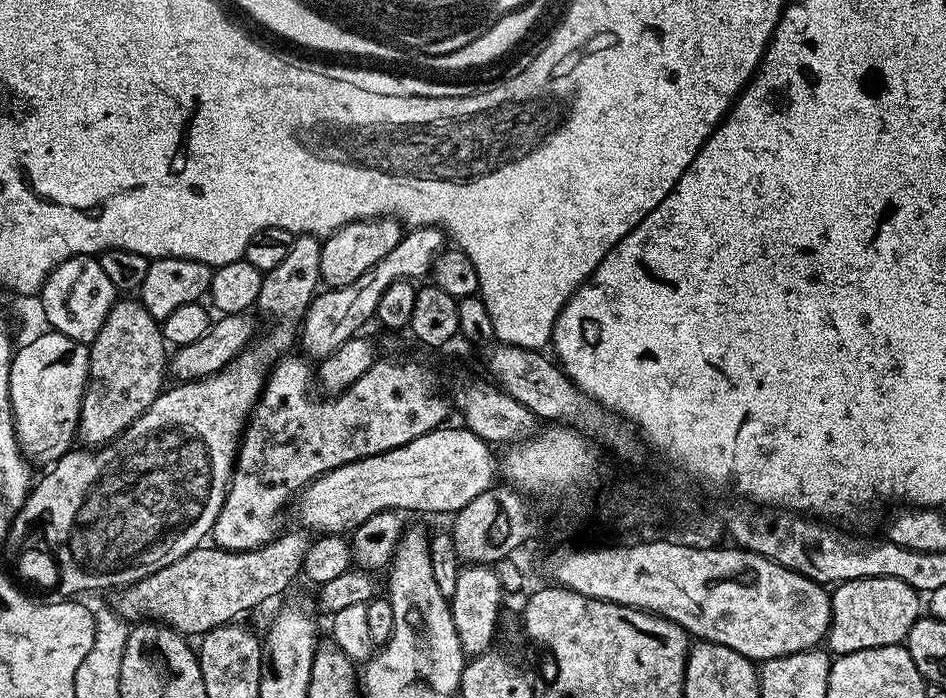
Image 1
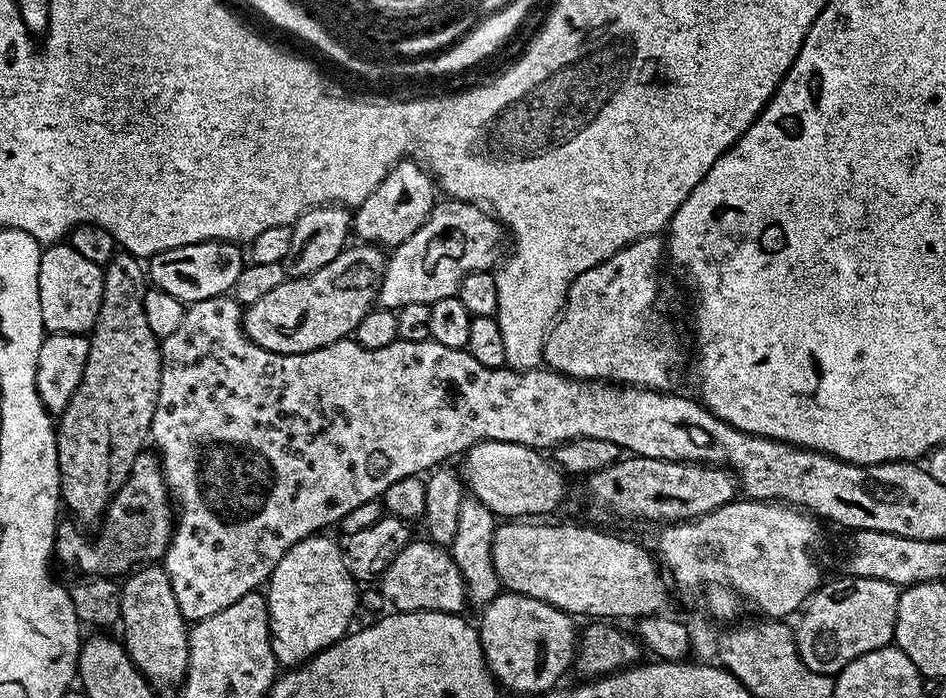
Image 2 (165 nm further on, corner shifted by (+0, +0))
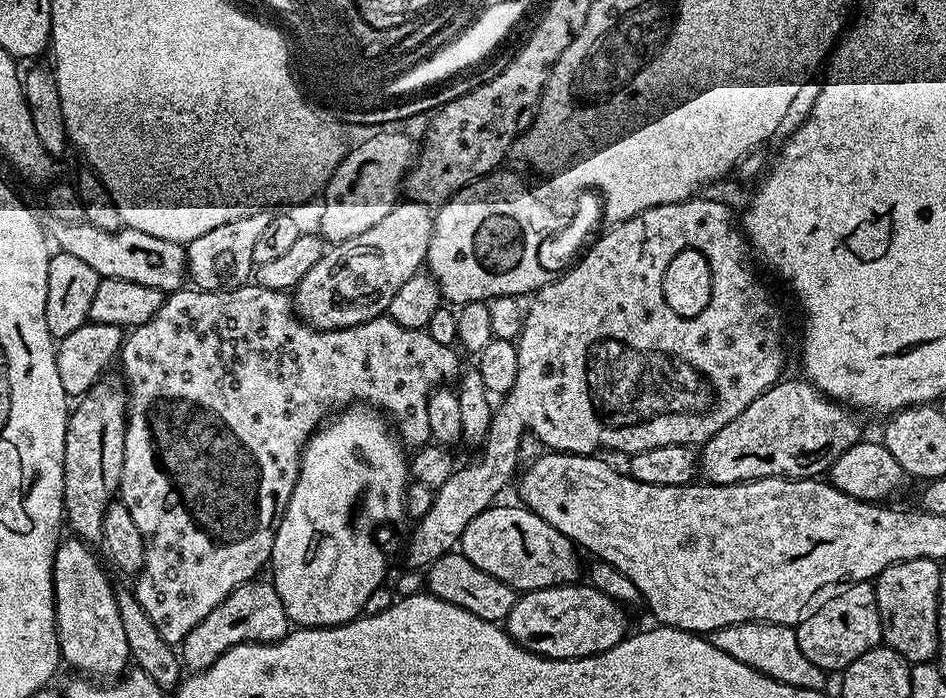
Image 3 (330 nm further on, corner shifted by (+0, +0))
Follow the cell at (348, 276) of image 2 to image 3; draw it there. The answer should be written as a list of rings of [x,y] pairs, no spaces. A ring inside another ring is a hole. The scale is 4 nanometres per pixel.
[[[400,202],[396,207],[377,222],[370,226],[370,230],[358,234],[341,244],[333,244],[325,251],[309,272],[303,276],[294,289],[294,311],[311,328],[318,328],[321,332],[338,330],[358,326],[362,322],[370,322],[374,318],[385,315],[390,306],[390,298],[398,294],[399,288],[410,282],[412,276],[417,275],[425,267],[428,259],[428,247],[432,237],[433,213],[429,205],[419,202]]]

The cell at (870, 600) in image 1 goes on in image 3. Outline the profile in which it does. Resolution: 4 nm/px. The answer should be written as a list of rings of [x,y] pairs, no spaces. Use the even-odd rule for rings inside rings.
[[[852,582],[845,588],[848,589],[830,597],[821,608],[813,607],[795,625],[802,654],[806,654],[814,666],[832,674],[848,668],[862,654],[866,654],[866,650],[877,647],[882,640],[875,587],[868,582]]]

